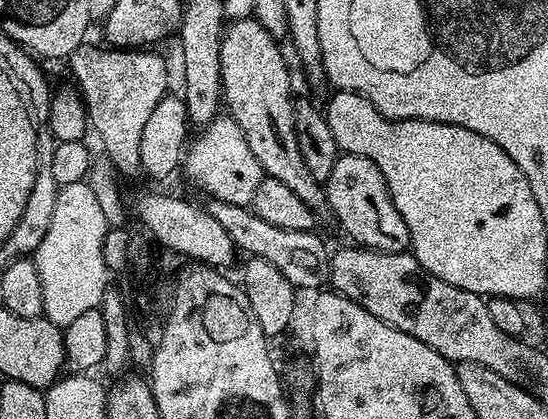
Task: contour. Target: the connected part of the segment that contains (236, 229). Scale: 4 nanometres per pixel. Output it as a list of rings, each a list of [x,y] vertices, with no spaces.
[[[215,200],[209,203],[206,206],[208,214],[214,216],[214,220],[222,224],[222,228],[226,228],[237,251],[244,253],[245,250],[245,255],[274,264],[274,268],[278,268],[278,272],[282,272],[282,276],[286,276],[286,280],[290,280],[290,284],[296,287],[297,291],[315,291],[328,282],[330,250],[324,247],[319,233],[310,230],[283,230],[274,224],[266,224],[266,220],[262,220],[247,206]]]

